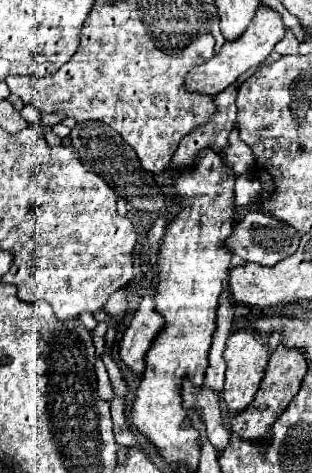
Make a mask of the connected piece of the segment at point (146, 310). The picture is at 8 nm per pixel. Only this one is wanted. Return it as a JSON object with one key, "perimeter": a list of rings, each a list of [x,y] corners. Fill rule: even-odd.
{"perimeter":[[[153,294],[143,296],[139,310],[133,314],[129,328],[123,332],[119,342],[119,356],[121,360],[137,374],[143,374],[145,370],[145,356],[149,348],[153,346],[157,334],[165,326],[163,316],[155,310]]]}

